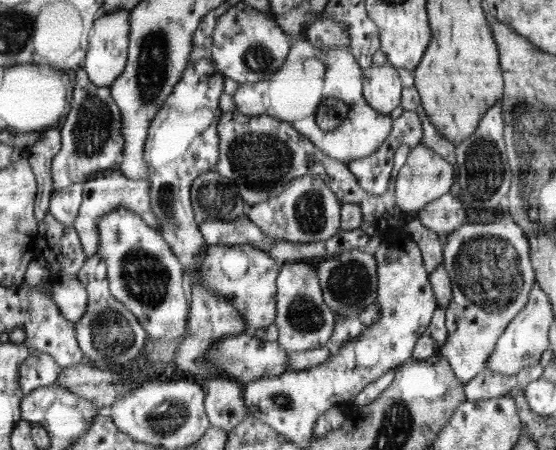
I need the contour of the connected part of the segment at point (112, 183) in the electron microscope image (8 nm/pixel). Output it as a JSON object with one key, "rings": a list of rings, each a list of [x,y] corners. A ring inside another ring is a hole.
{"rings":[[[118,169],[112,173],[95,174],[94,177],[83,183],[82,203],[73,225],[81,237],[82,246],[88,256],[97,253],[99,250],[100,233],[98,221],[117,206],[125,206],[130,212],[138,213],[147,225],[159,230],[160,222],[158,222],[154,212],[151,211],[149,181],[129,180]]]}

